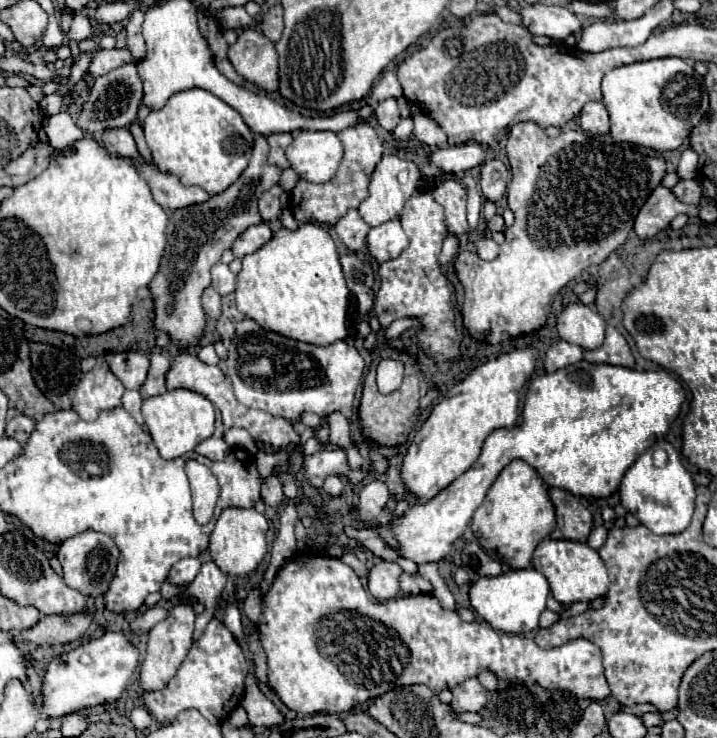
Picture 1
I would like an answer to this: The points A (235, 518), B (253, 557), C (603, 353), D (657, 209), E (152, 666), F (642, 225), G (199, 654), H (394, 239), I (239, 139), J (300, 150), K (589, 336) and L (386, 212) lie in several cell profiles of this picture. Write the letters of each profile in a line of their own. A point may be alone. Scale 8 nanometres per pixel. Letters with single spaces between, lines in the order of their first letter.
A B
C
D F
E
G
H
I
J
K
L

